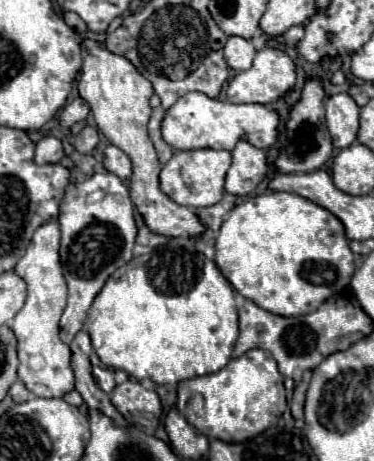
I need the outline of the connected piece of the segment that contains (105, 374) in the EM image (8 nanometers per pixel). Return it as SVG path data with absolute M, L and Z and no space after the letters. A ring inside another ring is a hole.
M93 367L93 377L95 377L97 385L103 391L107 391L107 393L113 391L113 387L115 387L115 373L113 373L113 369L109 369L109 367Z

